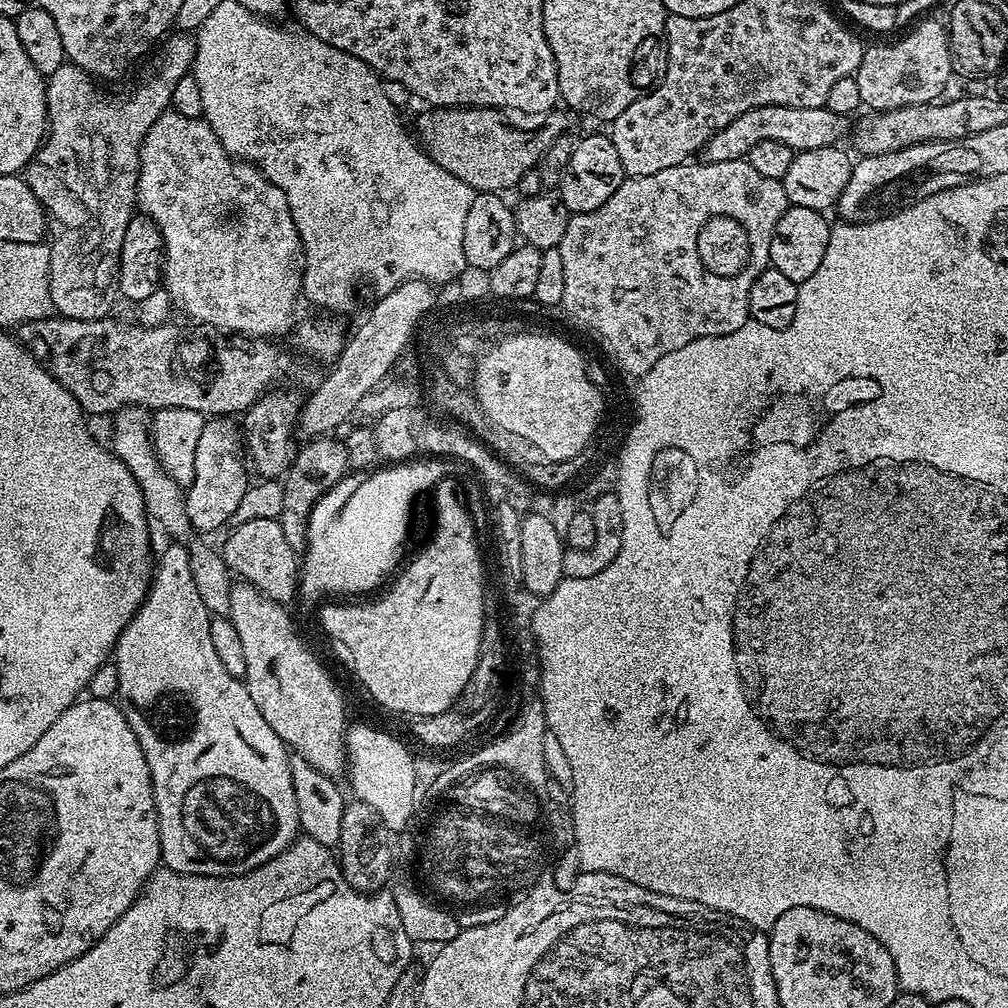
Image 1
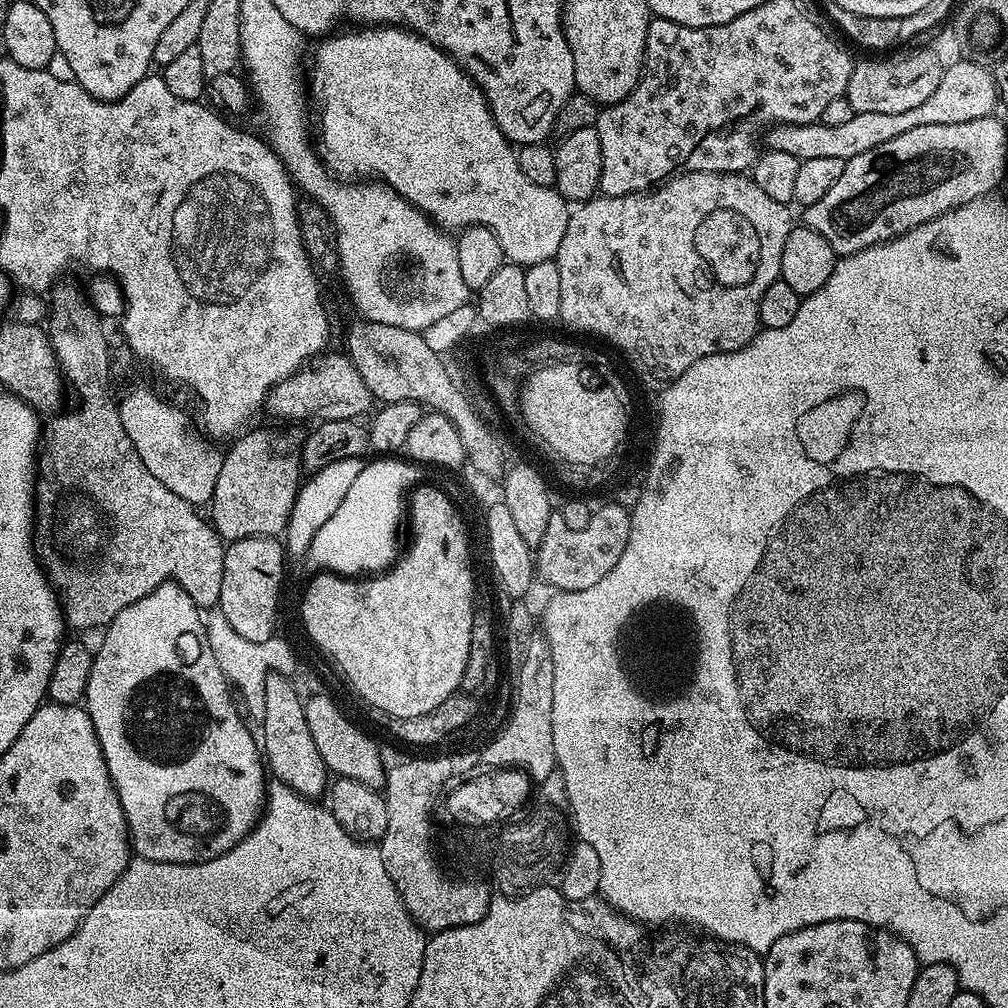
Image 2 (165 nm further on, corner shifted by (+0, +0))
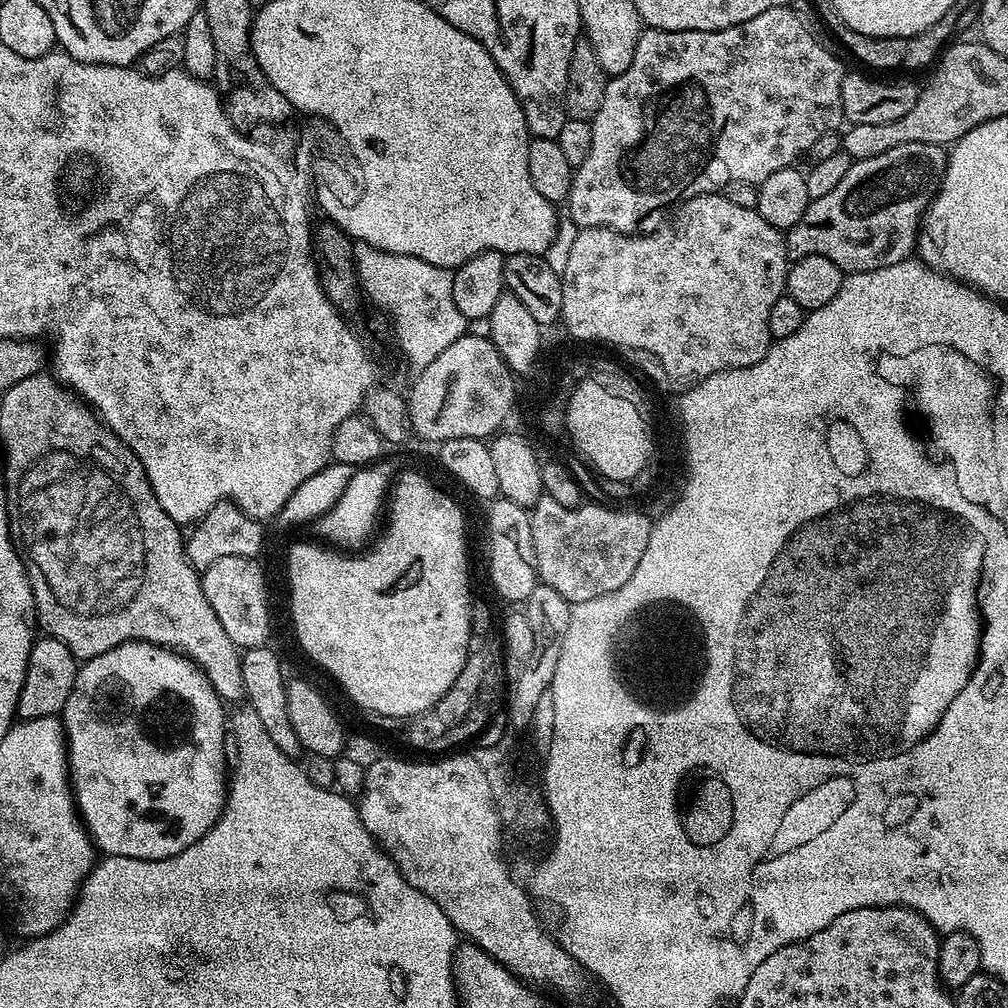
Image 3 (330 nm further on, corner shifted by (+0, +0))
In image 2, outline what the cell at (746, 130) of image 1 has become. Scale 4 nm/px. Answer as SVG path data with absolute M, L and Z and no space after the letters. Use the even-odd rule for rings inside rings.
M975 59L960 60L957 64L944 68L938 87L922 106L914 106L914 110L902 110L902 114L862 114L856 112L854 118L841 122L839 126L815 124L777 124L766 132L766 144L771 150L782 150L786 154L794 154L799 160L810 158L842 158L849 160L858 154L866 154L866 150L874 150L874 146L882 146L882 142L890 142L890 138L898 138L898 134L906 134L906 130L914 130L914 126L950 126L950 122L974 122L974 118L986 118L993 115L998 108L996 77L991 71L983 68L983 63Z

